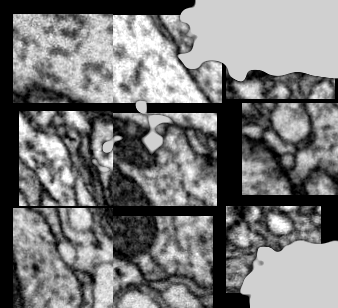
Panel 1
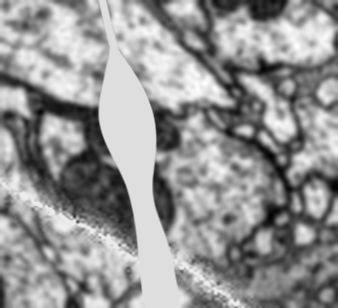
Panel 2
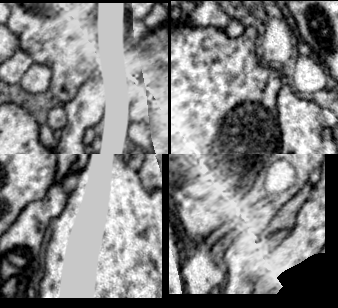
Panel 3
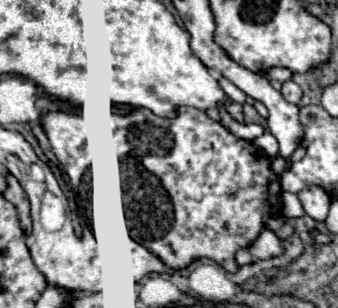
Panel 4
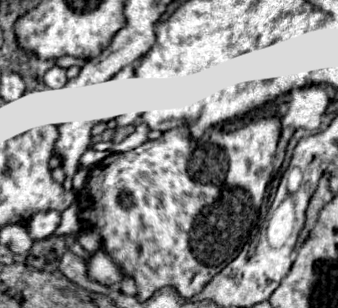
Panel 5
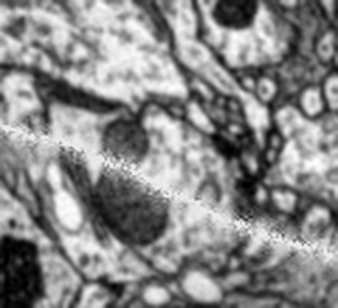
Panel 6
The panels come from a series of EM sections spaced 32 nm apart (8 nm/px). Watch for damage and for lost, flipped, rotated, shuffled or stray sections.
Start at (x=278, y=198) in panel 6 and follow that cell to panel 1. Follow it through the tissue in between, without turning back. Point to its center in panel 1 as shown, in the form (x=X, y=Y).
(x=321, y=190)

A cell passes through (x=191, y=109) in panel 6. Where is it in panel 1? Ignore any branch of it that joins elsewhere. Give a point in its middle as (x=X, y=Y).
(x=250, y=130)

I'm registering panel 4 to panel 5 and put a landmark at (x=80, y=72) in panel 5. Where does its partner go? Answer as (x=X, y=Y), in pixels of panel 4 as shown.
(x=266, y=84)

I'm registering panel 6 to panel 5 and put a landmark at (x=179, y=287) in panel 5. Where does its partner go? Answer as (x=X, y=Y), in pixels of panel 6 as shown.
(x=180, y=264)

